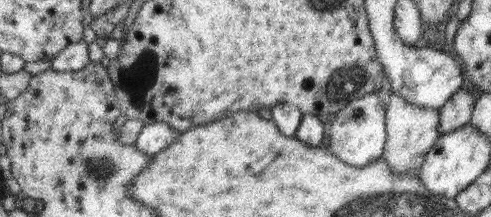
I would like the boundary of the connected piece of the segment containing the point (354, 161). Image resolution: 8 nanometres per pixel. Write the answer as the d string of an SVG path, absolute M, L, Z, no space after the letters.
M375 92L350 101L335 114L335 121L329 125L329 146L331 153L353 167L363 167L382 157L386 142L386 111Z

